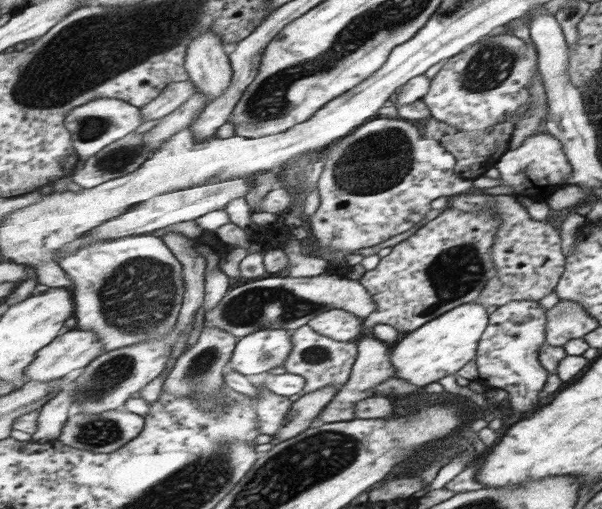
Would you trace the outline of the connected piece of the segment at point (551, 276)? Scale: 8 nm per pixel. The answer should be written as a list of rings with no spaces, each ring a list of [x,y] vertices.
[[[465,192],[449,196],[447,201],[447,208],[463,212],[476,211],[487,205],[493,207],[493,213],[500,220],[491,246],[491,261],[496,268],[496,276],[489,280],[473,302],[498,307],[511,301],[541,300],[553,290],[553,286],[557,286],[564,269],[561,240],[557,232],[545,219],[531,219],[513,195],[469,195]]]

